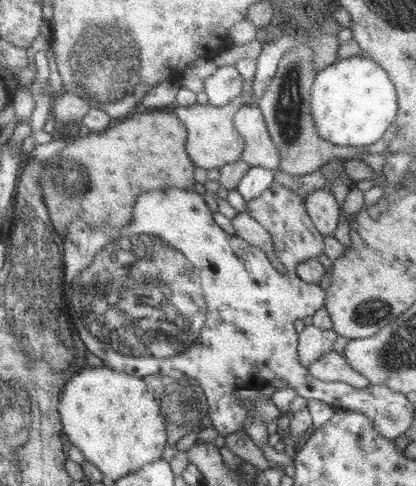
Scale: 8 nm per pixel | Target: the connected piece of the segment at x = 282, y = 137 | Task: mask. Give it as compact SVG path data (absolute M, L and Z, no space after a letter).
M301 37L295 40L295 45L289 53L279 61L277 74L271 79L266 92L257 100L258 110L262 113L272 143L278 150L280 161L278 170L291 176L304 176L320 170L325 163L339 157L346 159L360 158L363 147L342 146L329 142L317 134L315 123L311 116L310 89L317 71L313 67L312 51Z

